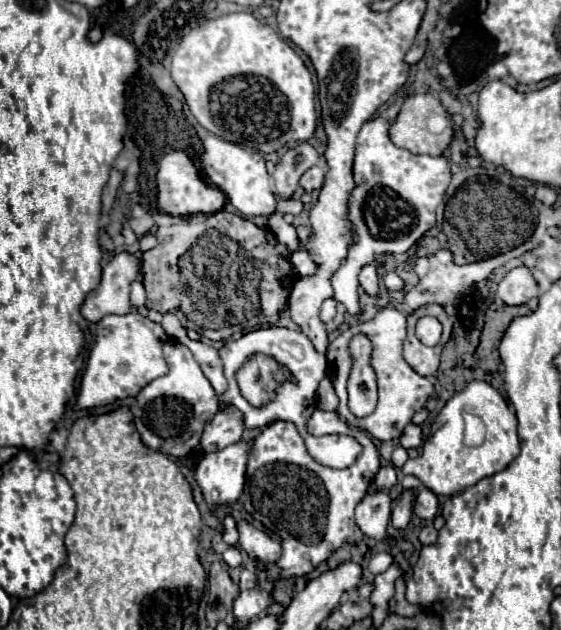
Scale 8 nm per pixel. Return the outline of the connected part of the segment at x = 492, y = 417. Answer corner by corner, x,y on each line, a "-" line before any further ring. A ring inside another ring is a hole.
472,381
460,393
456,393
436,415
430,435
424,441
422,453
416,459
408,459
402,467
404,475
414,475
420,479
422,487
436,495
454,495
466,487
472,487
484,477
490,477
502,469
520,453
516,415
508,409
502,395
486,381
-
472,413
480,417
486,425
486,435
482,445
468,447
462,441
462,415

